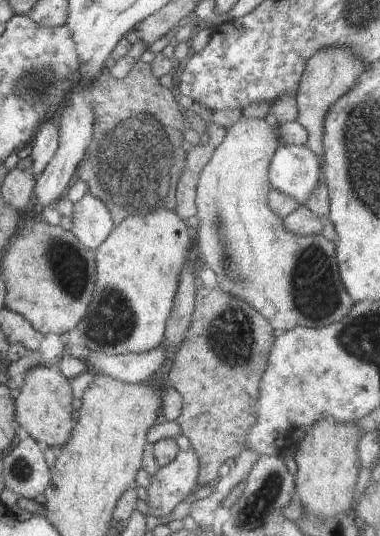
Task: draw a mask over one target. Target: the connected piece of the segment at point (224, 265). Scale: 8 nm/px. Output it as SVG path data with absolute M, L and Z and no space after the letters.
M237 117L234 125L226 129L224 141L214 149L210 161L200 173L195 198L199 225L192 233L198 244L201 272L208 275L207 281L214 284L212 281L216 279L222 291L246 301L266 317L274 329L278 329L274 333L283 336L297 327L318 329L334 325L350 314L355 302L344 288L335 245L322 234L294 237L282 227L280 217L276 217L266 205L271 189L268 181L270 161L279 145L276 127L270 126L265 119Z

